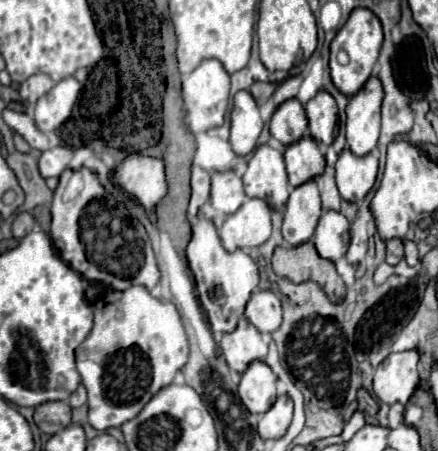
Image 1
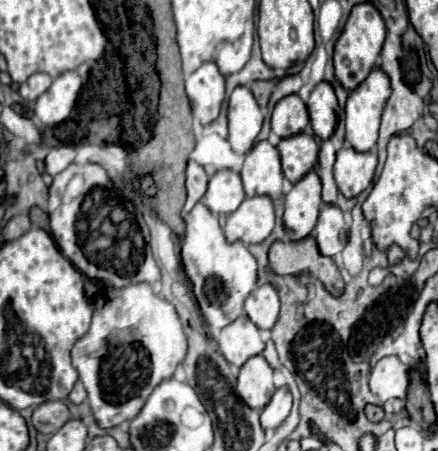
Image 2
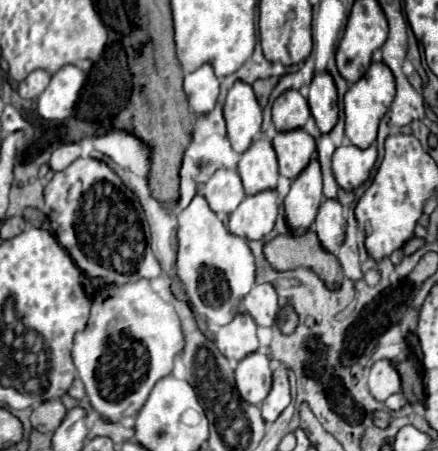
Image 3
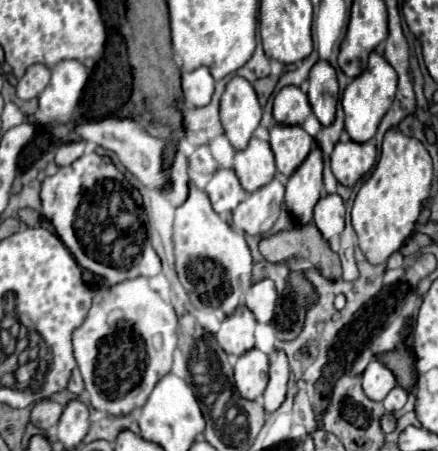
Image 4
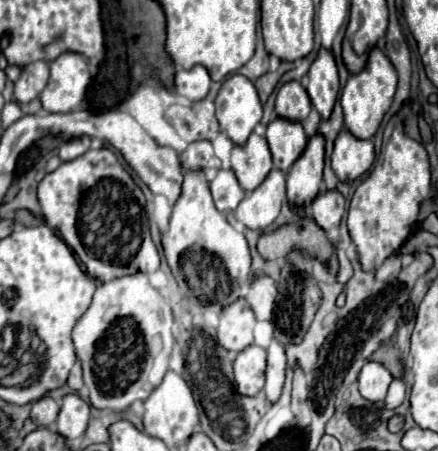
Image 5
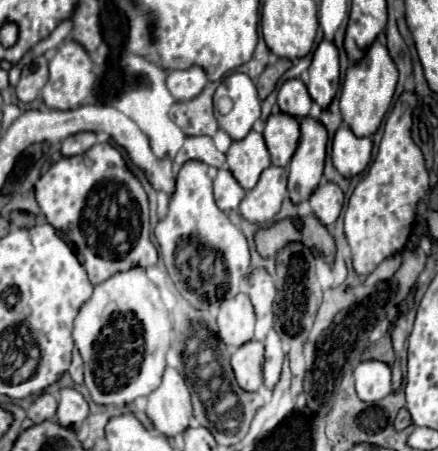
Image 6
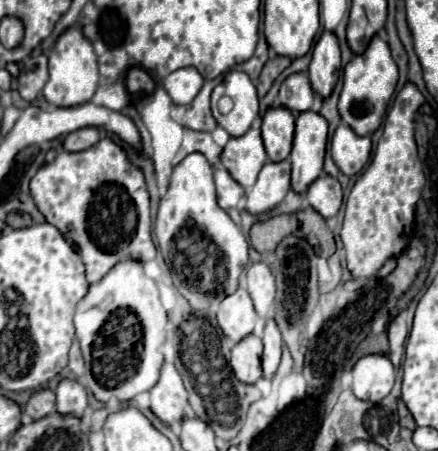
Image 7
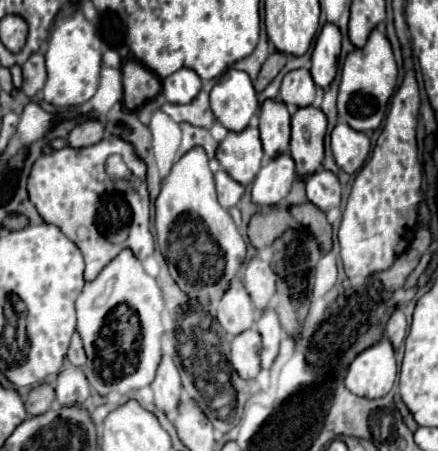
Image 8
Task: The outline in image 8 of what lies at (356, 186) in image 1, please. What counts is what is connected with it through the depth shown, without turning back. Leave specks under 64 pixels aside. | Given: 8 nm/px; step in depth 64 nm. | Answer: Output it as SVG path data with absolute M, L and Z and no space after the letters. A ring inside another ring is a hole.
M344 122L336 124L330 136L332 136L332 154L336 164L348 174L358 172L370 152L368 136L364 132L356 132Z

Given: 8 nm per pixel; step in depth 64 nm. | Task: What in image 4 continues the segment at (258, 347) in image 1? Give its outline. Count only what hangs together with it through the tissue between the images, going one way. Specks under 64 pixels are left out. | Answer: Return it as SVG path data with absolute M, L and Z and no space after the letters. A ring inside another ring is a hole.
M238 306L220 324L220 330L216 332L216 340L224 352L240 356L254 346L254 328L256 328L256 320L252 312L246 306Z

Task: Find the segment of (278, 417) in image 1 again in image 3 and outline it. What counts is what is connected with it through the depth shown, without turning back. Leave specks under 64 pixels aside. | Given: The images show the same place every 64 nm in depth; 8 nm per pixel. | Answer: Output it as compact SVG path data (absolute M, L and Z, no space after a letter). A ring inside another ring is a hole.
M280 364L274 370L274 380L272 380L272 388L268 392L268 396L262 402L262 416L264 420L270 424L274 422L280 412L290 404L290 386L288 386L288 368L284 364Z

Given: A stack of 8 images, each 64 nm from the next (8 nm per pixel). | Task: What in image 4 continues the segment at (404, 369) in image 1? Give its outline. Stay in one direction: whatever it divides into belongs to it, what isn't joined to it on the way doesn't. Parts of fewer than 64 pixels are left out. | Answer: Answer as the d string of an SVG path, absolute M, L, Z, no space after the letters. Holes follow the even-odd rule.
M372 360L362 372L362 390L370 400L384 400L394 386L394 374L378 360Z

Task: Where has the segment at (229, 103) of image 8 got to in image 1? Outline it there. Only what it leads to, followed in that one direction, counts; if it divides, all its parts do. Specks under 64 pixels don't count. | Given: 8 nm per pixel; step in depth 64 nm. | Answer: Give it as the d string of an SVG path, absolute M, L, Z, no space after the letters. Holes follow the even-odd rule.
M240 90L234 94L232 110L230 110L230 146L238 156L248 156L258 142L262 132L262 118L258 104L254 102L248 90Z

